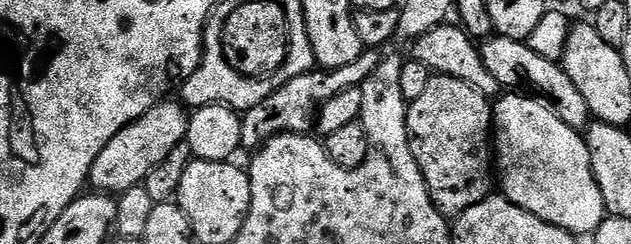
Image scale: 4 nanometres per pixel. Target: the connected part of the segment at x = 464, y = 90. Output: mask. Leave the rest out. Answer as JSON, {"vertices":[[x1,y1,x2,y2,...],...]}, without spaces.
{"vertices":[[444,74,433,76,426,92,408,104,410,152,422,168,434,204,446,216,459,216,493,193,493,109,485,94]]}

